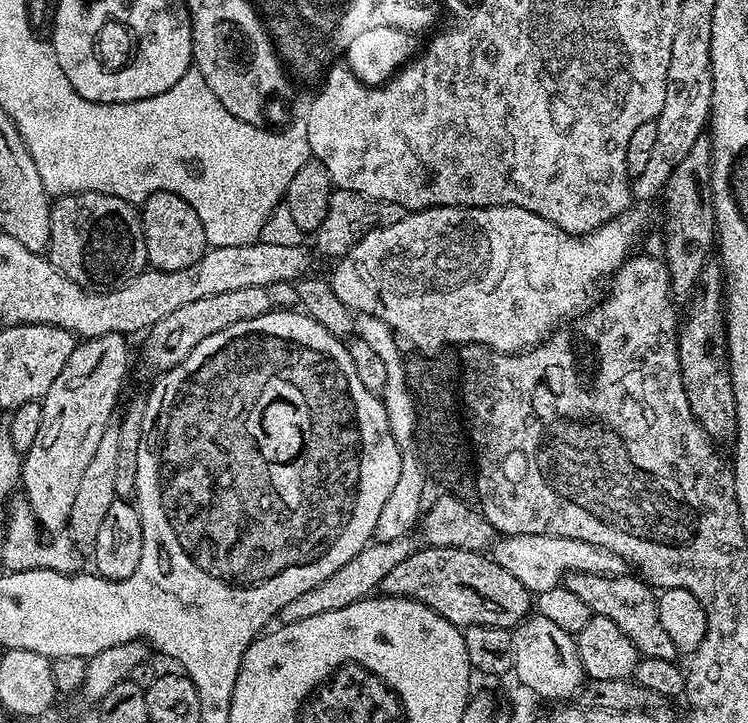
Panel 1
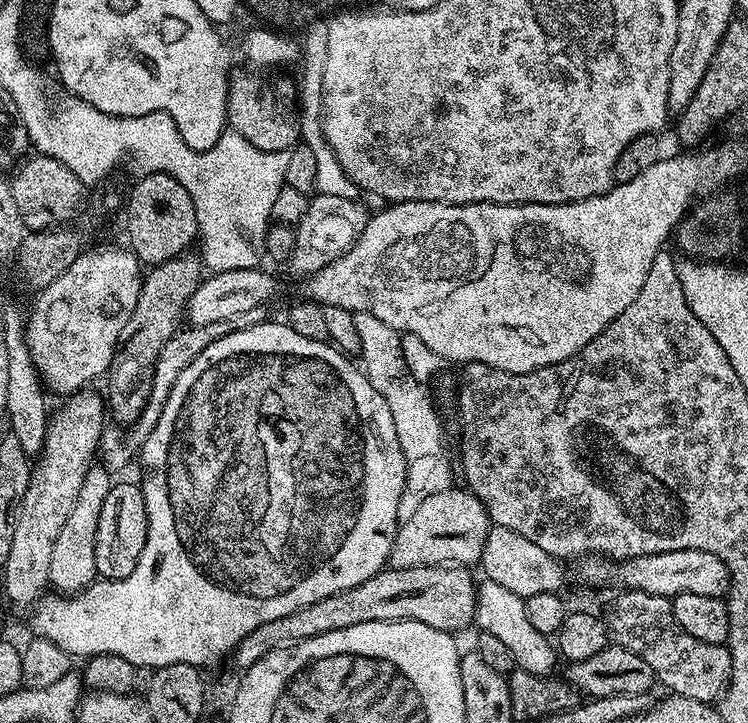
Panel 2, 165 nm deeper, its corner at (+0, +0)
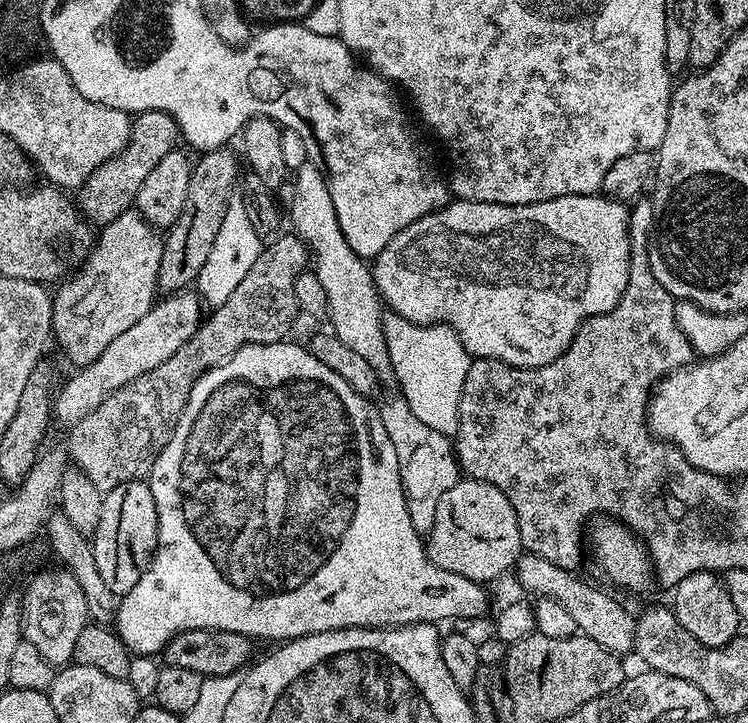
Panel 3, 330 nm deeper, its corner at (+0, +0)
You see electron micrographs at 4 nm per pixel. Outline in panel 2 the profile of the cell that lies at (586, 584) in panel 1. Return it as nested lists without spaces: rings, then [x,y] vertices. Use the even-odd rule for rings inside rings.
[[[631,590],[619,594],[621,596],[613,598],[606,615],[611,639],[621,648],[630,650],[630,654],[638,654],[642,662],[647,662],[657,681],[661,685],[664,683],[671,695],[715,705],[727,690],[732,673],[727,647],[698,642],[698,638],[686,634],[686,630],[678,626],[678,618],[674,618],[672,602],[667,596]]]

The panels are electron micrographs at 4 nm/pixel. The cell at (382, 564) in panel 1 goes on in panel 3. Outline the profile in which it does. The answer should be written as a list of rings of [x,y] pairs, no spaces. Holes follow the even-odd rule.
[[[461,478],[442,498],[438,498],[438,511],[434,513],[434,526],[426,534],[428,556],[442,570],[462,574],[462,578],[475,580],[484,586],[487,580],[496,580],[503,572],[511,573],[522,555],[518,518],[510,498],[481,480]]]

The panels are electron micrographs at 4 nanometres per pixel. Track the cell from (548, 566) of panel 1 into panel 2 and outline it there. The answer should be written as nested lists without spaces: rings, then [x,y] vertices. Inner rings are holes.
[[[670,550],[662,554],[635,556],[615,564],[599,554],[589,554],[579,561],[580,576],[588,584],[612,584],[620,579],[620,588],[669,598],[678,594],[706,594],[723,597],[728,591],[726,562],[706,550]]]

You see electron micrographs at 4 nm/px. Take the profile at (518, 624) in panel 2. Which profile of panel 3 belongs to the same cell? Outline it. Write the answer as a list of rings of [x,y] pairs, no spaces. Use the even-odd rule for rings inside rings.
[[[287,339],[279,340],[273,344],[244,344],[229,360],[214,366],[209,372],[203,372],[194,382],[190,390],[190,398],[170,434],[170,442],[158,454],[150,473],[150,487],[154,494],[154,506],[158,510],[158,542],[156,552],[152,555],[152,563],[147,570],[138,578],[138,586],[130,590],[126,595],[119,597],[114,615],[114,631],[125,644],[129,652],[138,656],[156,656],[163,653],[164,648],[178,634],[186,630],[195,628],[217,628],[218,630],[230,630],[249,638],[256,636],[284,636],[285,641],[296,640],[299,636],[309,636],[319,632],[329,632],[339,628],[401,628],[404,624],[434,624],[439,625],[440,620],[472,620],[475,616],[480,616],[488,608],[488,588],[476,583],[470,578],[462,578],[462,574],[450,574],[438,566],[428,556],[428,550],[421,533],[414,530],[414,522],[410,522],[410,514],[406,510],[404,491],[402,490],[402,478],[398,470],[398,454],[394,454],[394,442],[390,442],[390,434],[386,434],[386,426],[382,422],[377,405],[360,393],[356,393],[350,382],[342,378],[341,374],[336,374],[334,370],[308,351],[303,343],[288,344]]]

